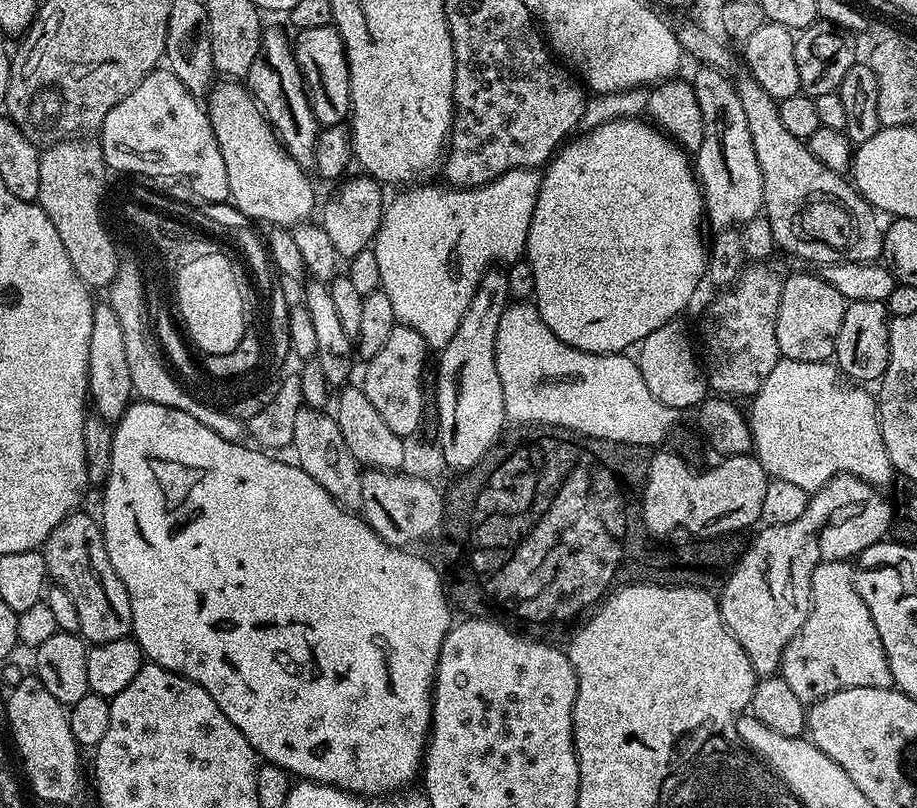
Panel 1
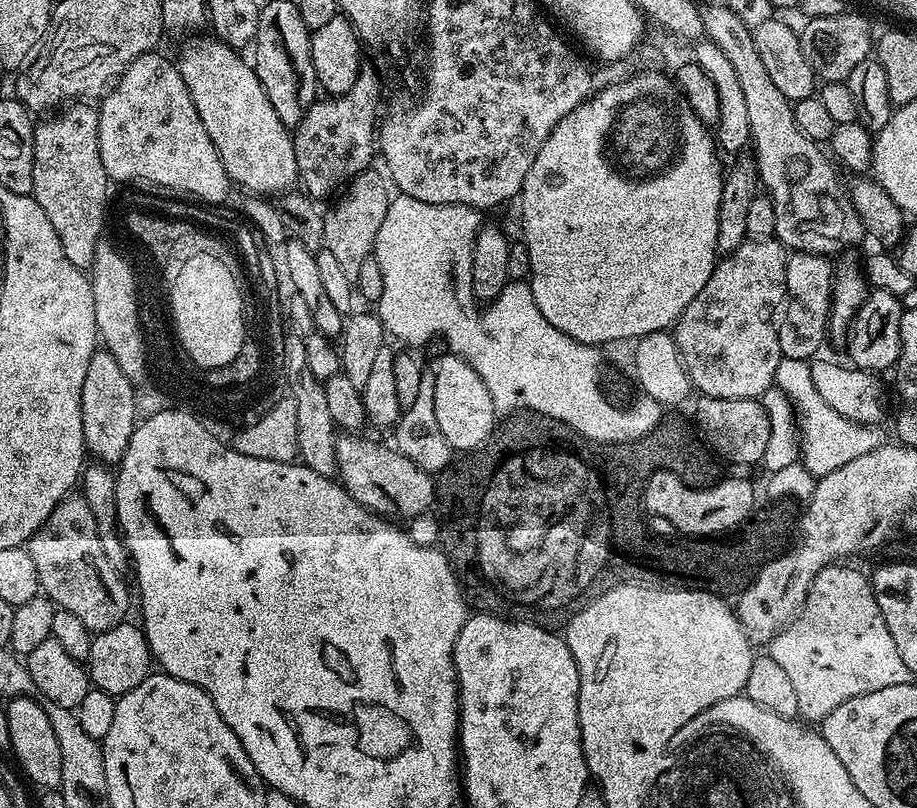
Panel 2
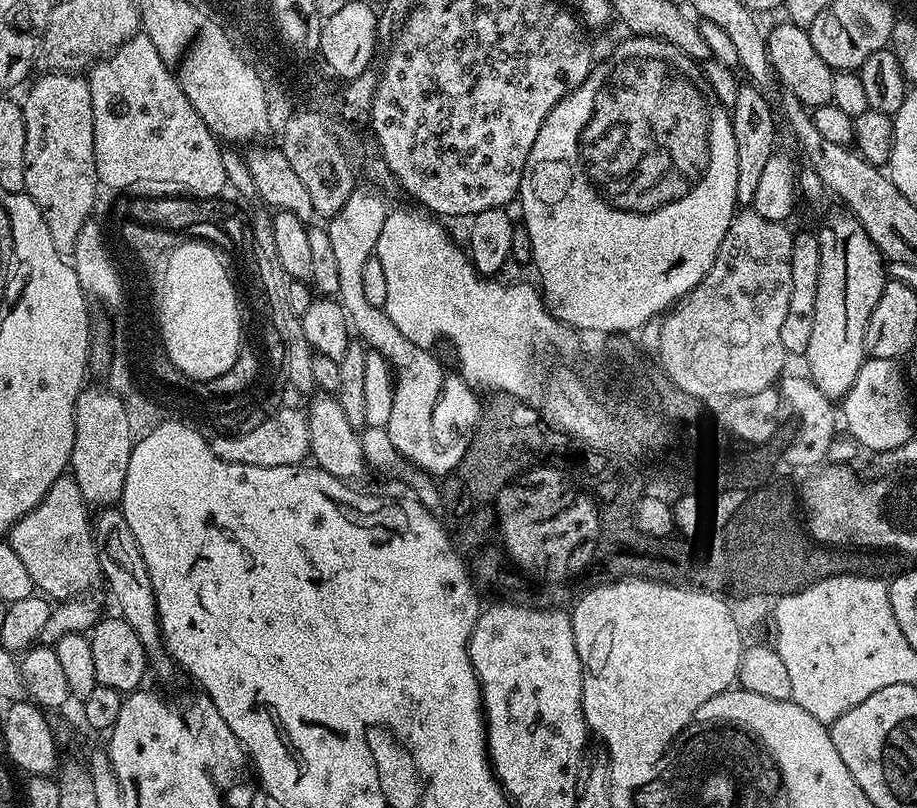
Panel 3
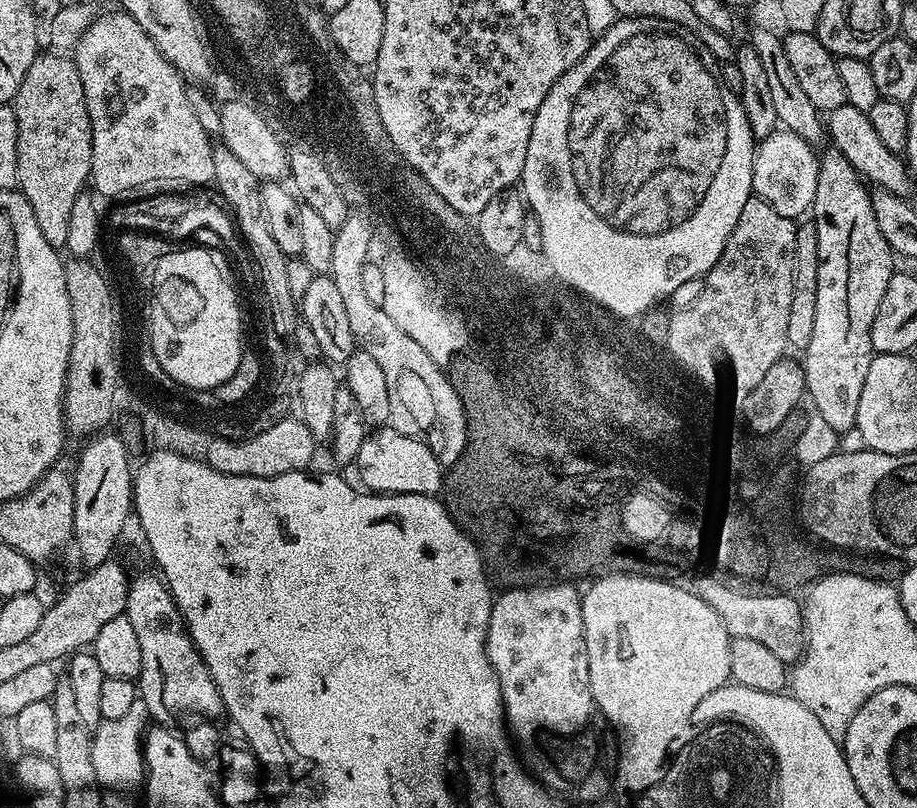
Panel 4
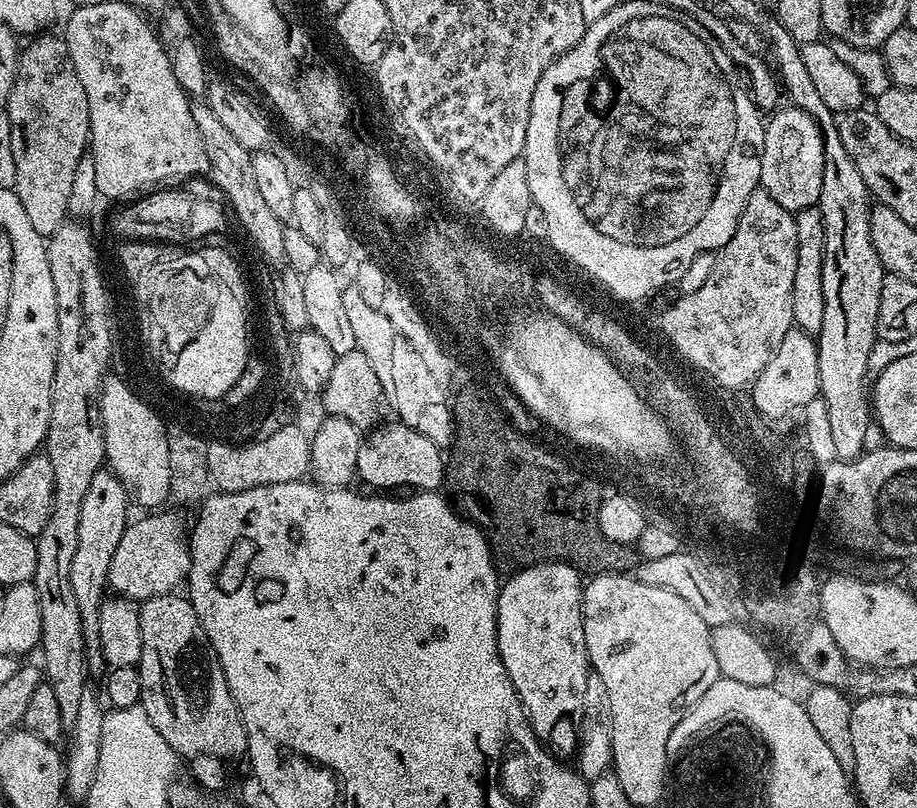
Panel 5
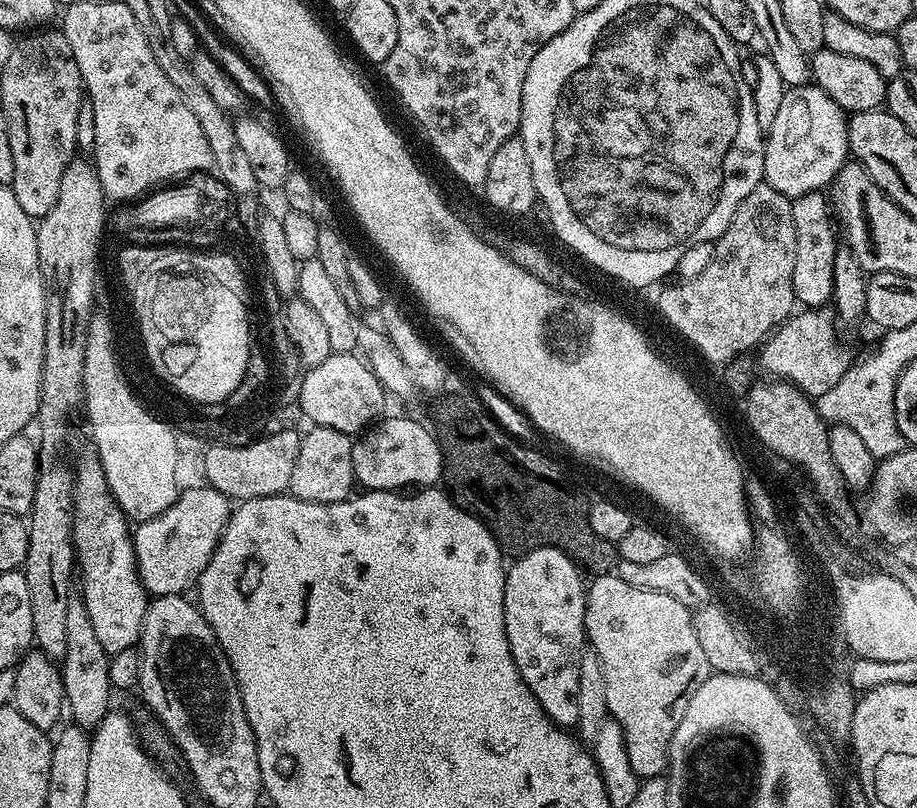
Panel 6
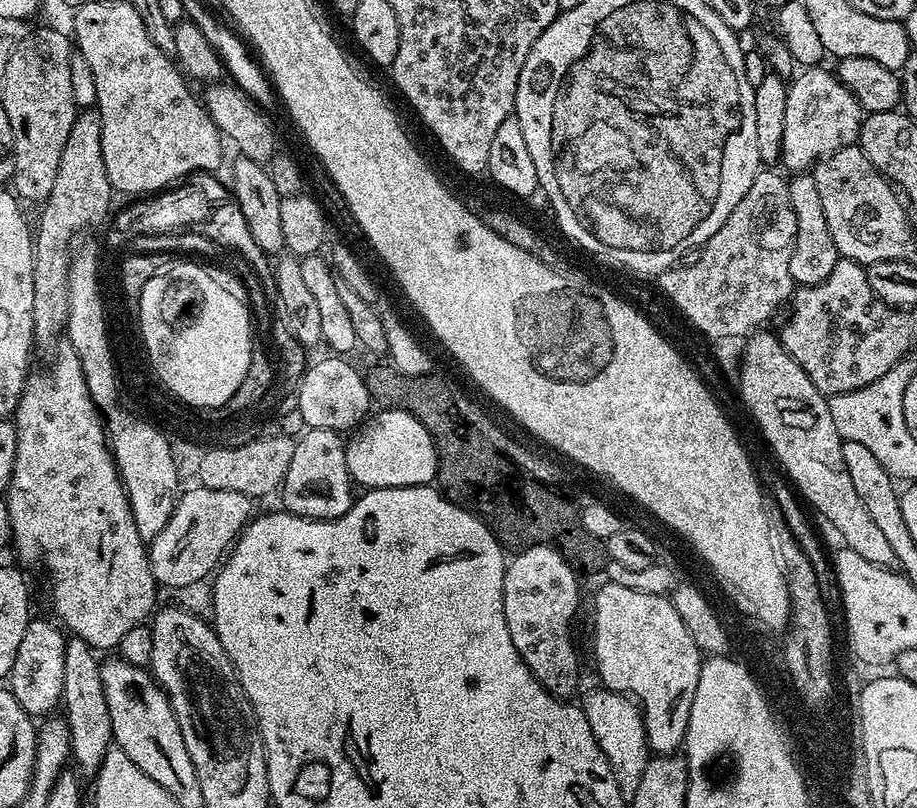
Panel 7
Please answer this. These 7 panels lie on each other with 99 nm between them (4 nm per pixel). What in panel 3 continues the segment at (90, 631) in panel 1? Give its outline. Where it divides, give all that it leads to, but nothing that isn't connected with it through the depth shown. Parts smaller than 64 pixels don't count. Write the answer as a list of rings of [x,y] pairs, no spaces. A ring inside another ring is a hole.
[[[70,474],[60,476],[46,490],[42,502],[27,512],[21,520],[9,529],[6,543],[12,547],[14,554],[26,565],[32,579],[33,589],[43,594],[49,601],[63,602],[83,597],[96,583],[101,583],[100,550],[96,546],[94,524],[90,519],[90,506],[82,498],[82,490],[78,490],[78,482]]]

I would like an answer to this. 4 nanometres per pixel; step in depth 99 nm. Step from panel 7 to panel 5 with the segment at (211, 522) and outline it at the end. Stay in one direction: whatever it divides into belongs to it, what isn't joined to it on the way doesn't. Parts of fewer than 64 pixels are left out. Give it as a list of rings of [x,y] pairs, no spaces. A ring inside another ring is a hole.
[[[164,511],[141,515],[144,517],[125,528],[122,538],[118,538],[118,550],[114,550],[114,558],[110,558],[108,571],[108,588],[116,591],[113,593],[117,597],[143,602],[175,593],[179,589],[176,587],[187,581],[192,559],[188,553],[186,524],[184,528],[178,513]]]

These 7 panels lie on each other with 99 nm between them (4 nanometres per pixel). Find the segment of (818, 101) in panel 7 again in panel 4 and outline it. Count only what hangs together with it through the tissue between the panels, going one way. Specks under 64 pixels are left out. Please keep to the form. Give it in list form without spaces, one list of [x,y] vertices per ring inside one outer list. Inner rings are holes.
[[[775,130],[759,141],[754,158],[752,171],[752,190],[760,196],[782,218],[797,218],[811,209],[814,202],[814,190],[818,190],[818,170],[820,169],[820,156],[813,145],[808,144],[794,132]]]

